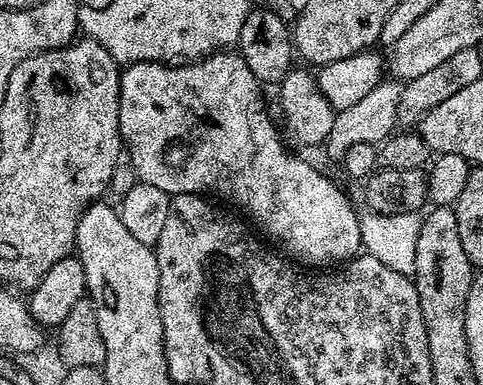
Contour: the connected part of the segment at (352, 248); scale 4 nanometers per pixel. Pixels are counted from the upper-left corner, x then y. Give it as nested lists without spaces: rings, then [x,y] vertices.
[[[215,50],[210,54],[196,59],[194,62],[183,62],[178,66],[172,66],[167,62],[131,62],[122,69],[119,78],[119,134],[125,145],[125,152],[129,155],[129,161],[135,169],[136,177],[142,183],[149,186],[157,186],[157,190],[165,190],[171,196],[182,192],[193,192],[196,194],[212,194],[220,192],[227,200],[232,200],[239,208],[244,208],[265,231],[271,236],[276,236],[283,244],[288,244],[295,252],[300,252],[307,260],[312,260],[312,265],[323,266],[326,260],[339,260],[335,262],[346,262],[361,252],[363,239],[359,229],[360,213],[355,213],[355,208],[343,197],[343,192],[337,185],[331,184],[327,176],[322,176],[317,169],[311,168],[307,160],[299,156],[290,156],[285,145],[279,141],[275,133],[275,124],[267,117],[267,108],[263,105],[263,92],[261,82],[245,66],[242,56],[235,50]]]

